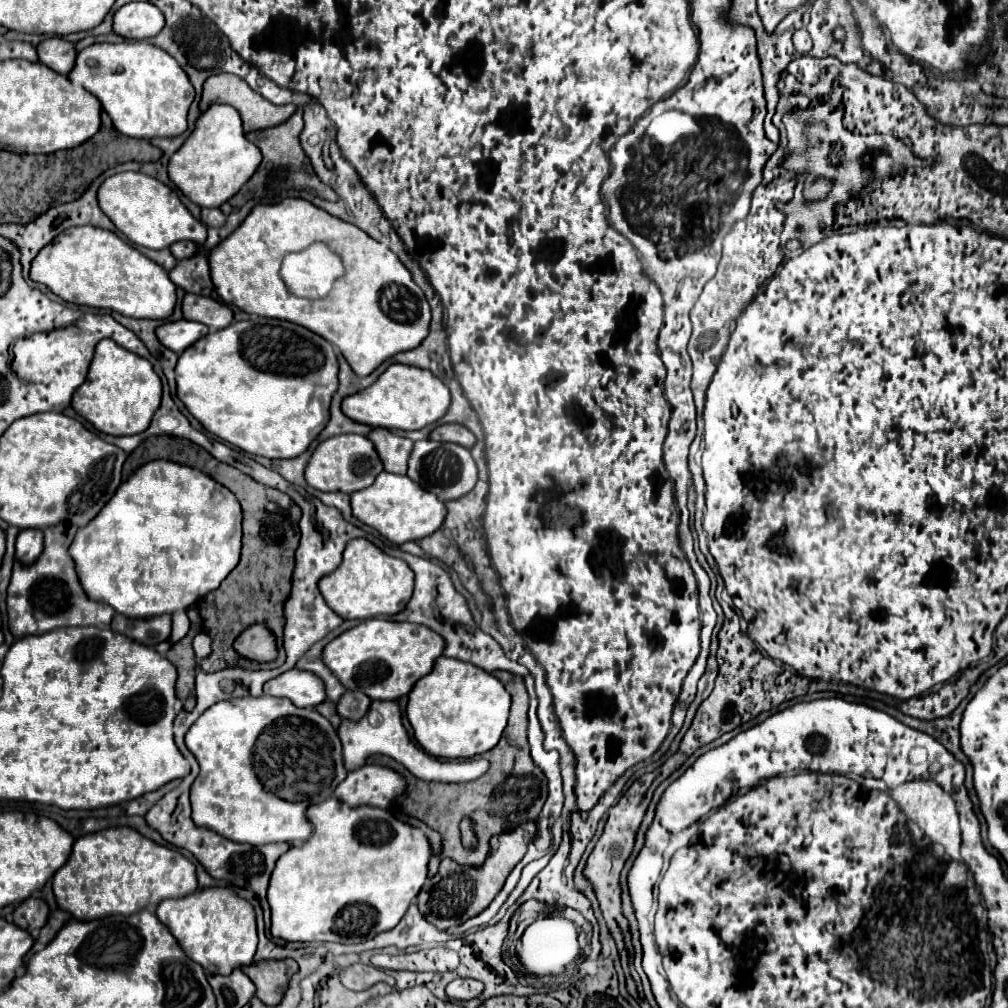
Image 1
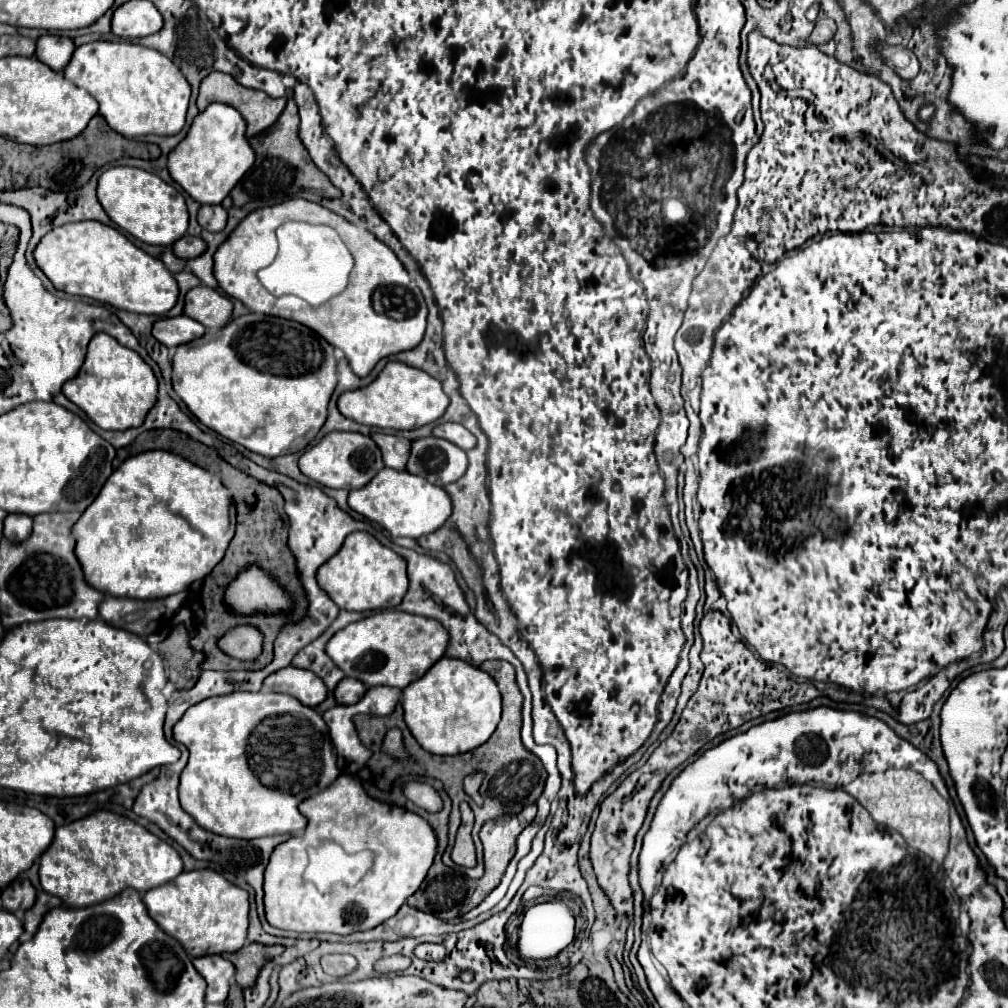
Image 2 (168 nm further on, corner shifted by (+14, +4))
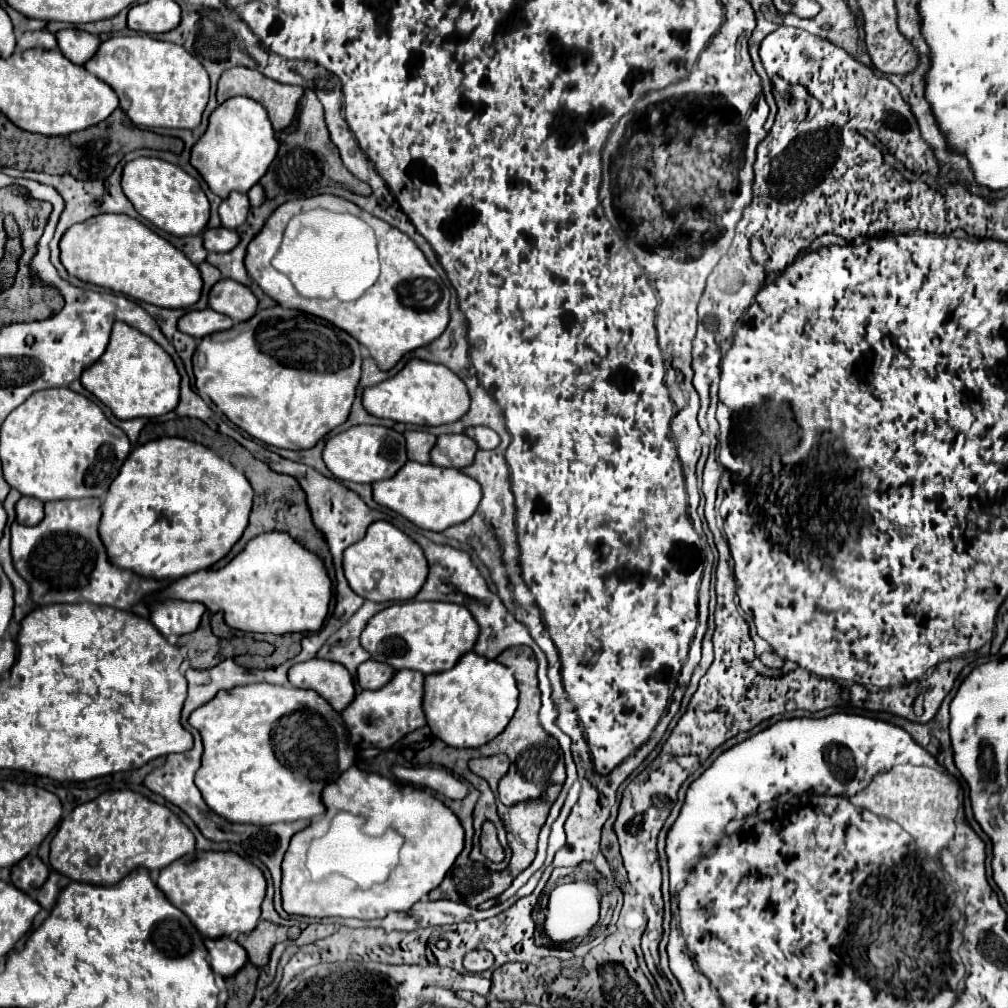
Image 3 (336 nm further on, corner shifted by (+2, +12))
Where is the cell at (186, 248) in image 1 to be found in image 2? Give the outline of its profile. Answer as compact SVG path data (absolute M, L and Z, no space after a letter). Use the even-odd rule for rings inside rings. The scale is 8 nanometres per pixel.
M185 234L185 236L173 246L175 256L179 256L179 258L183 258L183 260L201 256L201 254L205 252L205 248L207 248L205 240L201 240L199 236L189 236L189 234Z

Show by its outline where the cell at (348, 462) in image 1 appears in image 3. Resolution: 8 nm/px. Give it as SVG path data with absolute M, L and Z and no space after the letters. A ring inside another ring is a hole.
M351 426L345 432L335 434L325 442L323 462L329 472L339 480L351 480L361 484L373 484L391 478L405 462L405 438L393 428L385 426Z

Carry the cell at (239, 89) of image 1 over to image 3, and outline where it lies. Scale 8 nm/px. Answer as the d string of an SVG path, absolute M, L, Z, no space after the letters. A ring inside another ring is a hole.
M235 66L229 68L229 72L221 74L221 80L217 84L217 102L225 102L233 96L249 96L253 100L257 100L259 104L265 106L269 120L273 124L273 130L283 130L291 124L295 110L297 110L297 100L303 96L303 88L301 86L287 86L287 84L279 84L267 76L263 76L261 72L243 68L243 66Z

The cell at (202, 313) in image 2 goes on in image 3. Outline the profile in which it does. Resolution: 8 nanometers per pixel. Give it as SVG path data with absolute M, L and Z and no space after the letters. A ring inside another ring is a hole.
M223 278L209 292L209 308L229 316L233 322L245 322L255 314L257 298L247 286Z

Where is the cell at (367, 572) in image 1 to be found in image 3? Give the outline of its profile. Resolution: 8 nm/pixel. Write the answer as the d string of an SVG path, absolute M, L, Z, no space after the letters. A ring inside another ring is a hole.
M373 522L363 540L351 544L343 556L343 572L349 586L371 602L405 602L415 598L427 578L427 558L419 544L389 522Z

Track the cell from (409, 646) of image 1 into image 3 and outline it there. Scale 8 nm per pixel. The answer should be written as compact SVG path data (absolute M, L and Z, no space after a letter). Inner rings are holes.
M399 602L377 612L361 632L361 646L373 660L385 662L395 670L417 670L435 674L449 670L473 648L477 640L477 622L465 606L451 602Z

